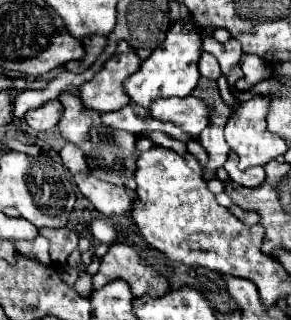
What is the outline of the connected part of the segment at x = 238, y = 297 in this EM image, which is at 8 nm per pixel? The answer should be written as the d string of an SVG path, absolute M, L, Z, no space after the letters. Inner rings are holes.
M227 277L225 279L227 285L227 293L235 303L261 303L257 297L257 289L253 289L255 285L247 279L235 279L235 277Z

